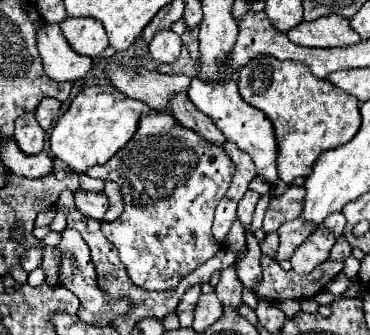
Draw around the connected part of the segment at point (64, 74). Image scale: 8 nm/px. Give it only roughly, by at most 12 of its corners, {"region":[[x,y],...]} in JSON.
{"region":[[43,22],[37,46],[47,76],[75,82],[91,68],[59,24]]}

